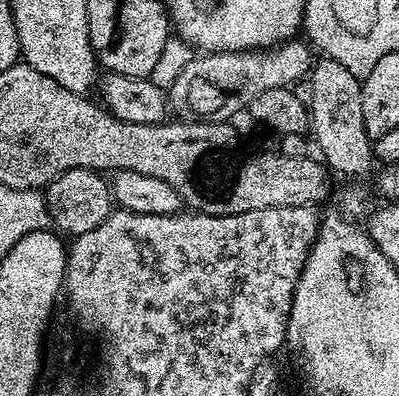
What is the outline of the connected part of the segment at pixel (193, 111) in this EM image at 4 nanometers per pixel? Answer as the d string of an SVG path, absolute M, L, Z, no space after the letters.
M286 41L276 47L267 47L255 51L219 51L208 52L197 56L187 63L167 90L168 108L178 114L181 119L200 119L210 122L228 122L239 111L244 112L259 93L267 93L267 89L280 87L292 88L293 84L302 82L310 74L314 66L314 52L308 42Z

